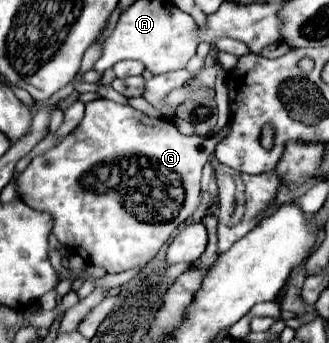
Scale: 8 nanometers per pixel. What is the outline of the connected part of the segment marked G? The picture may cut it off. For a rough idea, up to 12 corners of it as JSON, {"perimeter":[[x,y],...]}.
{"perimeter":[[111,100],[19,174],[111,274],[199,204],[217,136]]}

